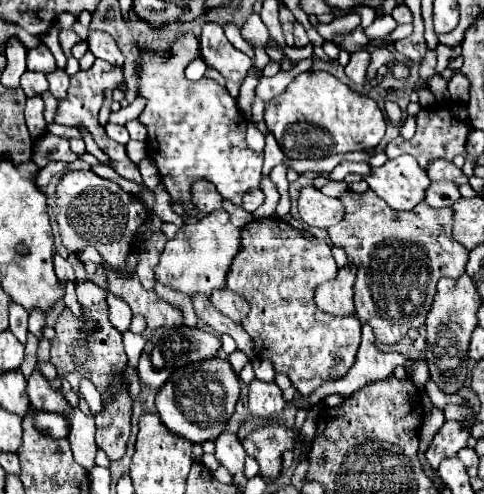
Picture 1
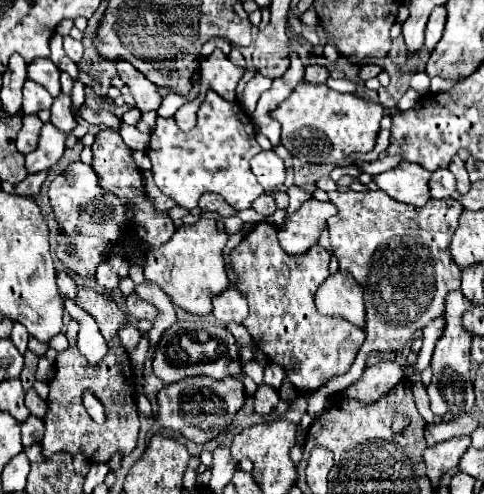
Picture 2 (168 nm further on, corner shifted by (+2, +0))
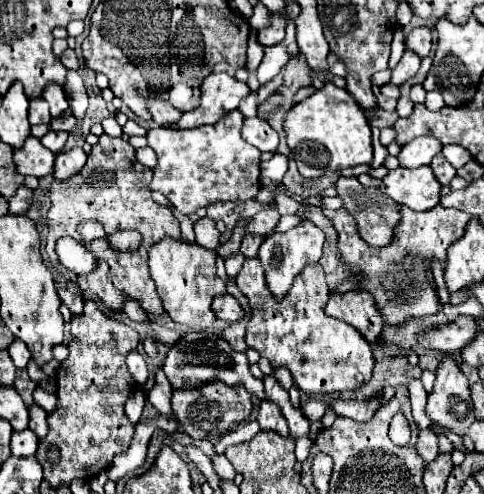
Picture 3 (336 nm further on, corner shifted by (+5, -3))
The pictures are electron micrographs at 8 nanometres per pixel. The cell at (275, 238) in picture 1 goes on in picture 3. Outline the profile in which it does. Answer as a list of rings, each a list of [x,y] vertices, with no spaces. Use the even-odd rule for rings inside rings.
[[[258,257],[244,261],[236,275],[236,285],[250,301],[250,319],[246,325],[248,347],[252,345],[260,357],[270,359],[272,367],[288,367],[294,385],[302,393],[342,393],[358,389],[362,381],[370,379],[374,365],[370,343],[354,327],[324,313],[330,289],[320,263],[304,267],[282,299],[270,297],[264,267]]]

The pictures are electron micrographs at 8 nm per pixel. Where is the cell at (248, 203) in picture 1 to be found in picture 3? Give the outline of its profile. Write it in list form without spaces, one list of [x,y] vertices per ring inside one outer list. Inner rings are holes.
[[[274,207],[262,209],[262,211],[258,211],[258,213],[254,215],[252,231],[254,231],[254,233],[260,233],[260,235],[270,235],[270,233],[274,231],[278,219],[280,219],[278,209],[274,209]]]

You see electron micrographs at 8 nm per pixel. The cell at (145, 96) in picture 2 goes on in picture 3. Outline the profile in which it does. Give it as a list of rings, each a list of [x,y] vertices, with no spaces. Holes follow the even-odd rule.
[[[148,97],[146,105],[148,105],[148,111],[150,111],[150,115],[152,115],[152,121],[154,121],[156,125],[160,125],[160,127],[166,125],[166,123],[174,123],[174,121],[178,121],[178,117],[182,117],[182,113],[180,113],[178,109],[174,109],[172,105],[168,105],[168,103],[162,101],[162,99]]]

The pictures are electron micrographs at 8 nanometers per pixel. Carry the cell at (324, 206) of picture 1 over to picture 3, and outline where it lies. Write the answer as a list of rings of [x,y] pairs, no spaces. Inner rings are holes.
[[[302,219],[294,229],[286,231],[286,233],[272,233],[264,239],[264,243],[260,245],[258,257],[266,269],[266,281],[270,285],[270,291],[276,297],[284,297],[284,293],[288,293],[294,277],[306,267],[306,265],[314,265],[320,261],[322,257],[322,243],[324,243],[324,233],[322,229],[318,229],[312,221]]]

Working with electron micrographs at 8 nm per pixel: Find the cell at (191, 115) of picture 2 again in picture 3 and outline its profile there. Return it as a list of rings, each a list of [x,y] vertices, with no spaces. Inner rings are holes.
[[[210,73],[202,85],[202,101],[194,111],[182,113],[182,119],[170,123],[170,129],[194,129],[218,121],[224,113],[238,107],[240,99],[250,93],[250,87],[228,73]]]

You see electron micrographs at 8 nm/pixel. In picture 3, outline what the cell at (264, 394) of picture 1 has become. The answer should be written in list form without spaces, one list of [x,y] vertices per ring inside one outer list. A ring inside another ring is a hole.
[[[262,401],[260,403],[260,409],[258,409],[258,423],[262,429],[272,429],[280,435],[290,435],[290,429],[288,429],[288,423],[280,411],[280,407],[272,401]]]

